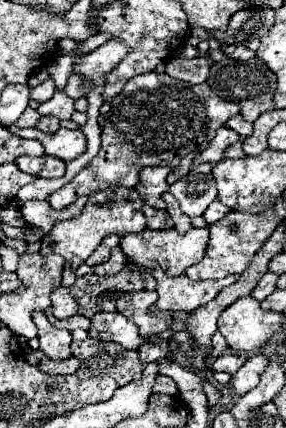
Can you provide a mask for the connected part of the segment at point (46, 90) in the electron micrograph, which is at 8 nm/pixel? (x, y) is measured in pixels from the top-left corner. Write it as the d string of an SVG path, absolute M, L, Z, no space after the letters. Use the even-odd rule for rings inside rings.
M47 78L43 84L39 84L39 86L31 88L31 94L29 94L29 98L41 104L41 102L49 100L49 98L53 96L53 92L55 92L55 84L53 84L53 80L51 80L51 78Z

